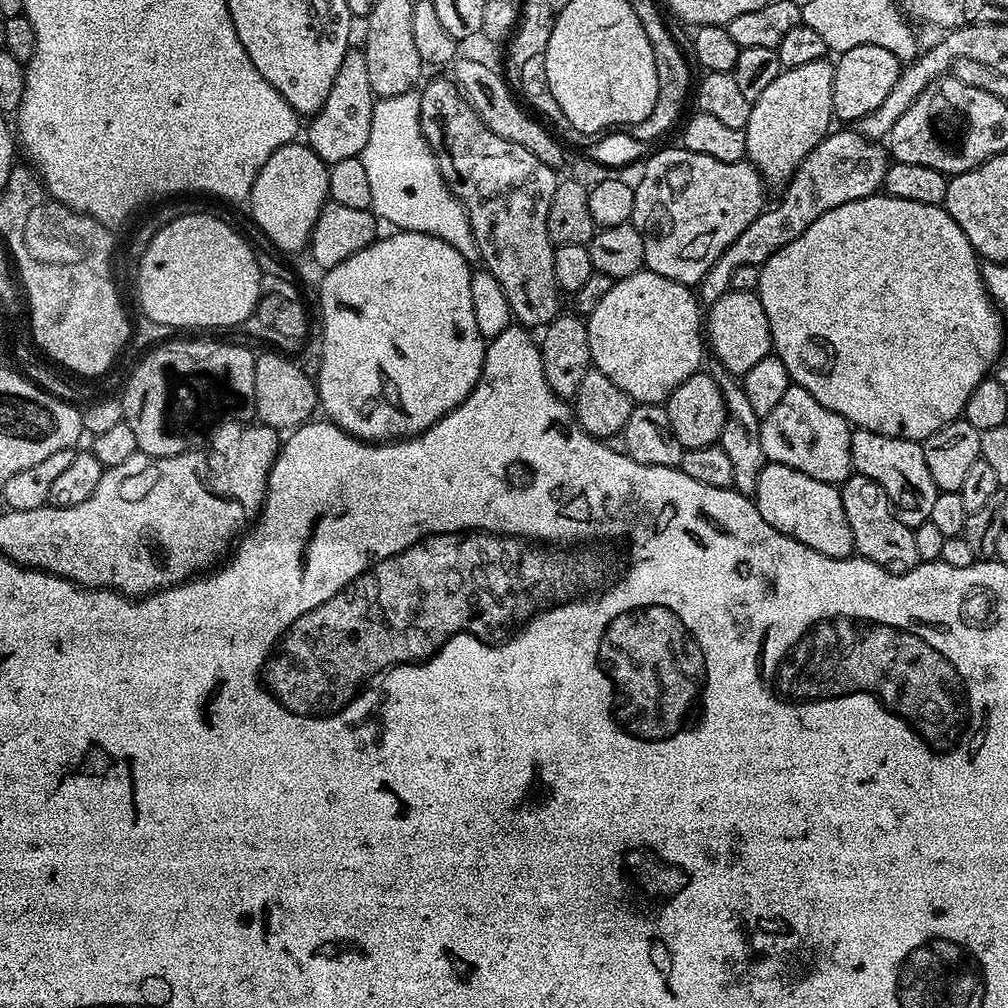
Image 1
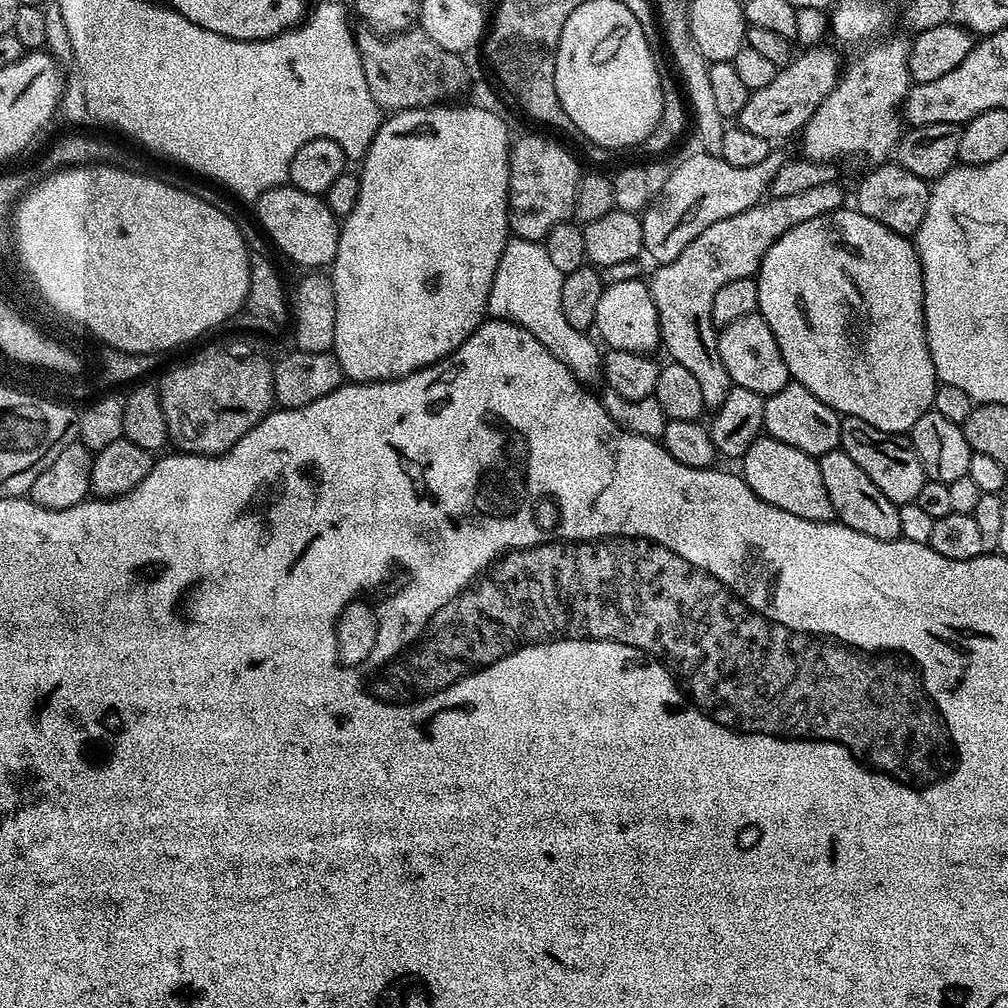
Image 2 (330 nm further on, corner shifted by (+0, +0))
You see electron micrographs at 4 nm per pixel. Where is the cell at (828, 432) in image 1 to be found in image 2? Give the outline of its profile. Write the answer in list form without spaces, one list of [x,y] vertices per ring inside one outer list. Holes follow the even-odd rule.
[[[789,382],[785,388],[778,390],[778,394],[769,396],[764,401],[764,432],[778,442],[786,442],[786,446],[794,446],[794,450],[802,450],[802,454],[810,454],[817,458],[840,447],[841,419],[840,413],[834,411],[830,406],[826,406],[826,402],[818,402],[818,398],[814,398],[814,394],[810,394],[810,390],[806,390],[806,386],[795,382]]]

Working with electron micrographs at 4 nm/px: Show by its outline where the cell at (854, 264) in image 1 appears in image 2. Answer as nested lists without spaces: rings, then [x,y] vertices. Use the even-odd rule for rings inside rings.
[[[845,206],[836,212],[827,212],[818,218],[810,218],[810,222],[802,222],[786,230],[786,234],[782,234],[782,238],[778,238],[774,246],[766,250],[760,270],[754,279],[758,286],[760,317],[766,322],[766,326],[770,326],[770,330],[774,330],[774,342],[778,342],[778,350],[782,350],[782,362],[786,362],[788,375],[795,383],[806,386],[806,390],[810,390],[810,394],[814,394],[818,402],[826,402],[826,406],[840,413],[841,417],[862,418],[878,430],[911,433],[914,422],[918,422],[918,418],[922,418],[922,414],[926,414],[932,408],[938,381],[934,362],[930,358],[930,346],[926,342],[924,275],[916,253],[916,245],[909,237],[882,226],[882,222],[874,222],[874,218],[866,218],[866,214],[856,211],[855,207]]]

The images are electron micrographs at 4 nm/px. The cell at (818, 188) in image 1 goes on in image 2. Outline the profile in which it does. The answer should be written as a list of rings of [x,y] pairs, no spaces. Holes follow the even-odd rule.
[[[839,183],[823,184],[814,186],[811,190],[806,190],[803,194],[790,194],[790,198],[778,198],[772,196],[756,205],[755,208],[748,208],[742,214],[734,214],[730,218],[722,218],[722,222],[714,222],[714,226],[706,226],[674,262],[666,262],[659,265],[650,279],[652,297],[654,306],[658,310],[658,322],[660,323],[660,339],[662,341],[663,351],[668,351],[671,363],[686,366],[690,374],[694,374],[698,386],[702,390],[702,402],[705,409],[715,410],[726,402],[726,394],[734,387],[730,374],[726,374],[726,366],[722,366],[722,357],[718,355],[718,342],[716,341],[718,330],[710,318],[710,305],[714,303],[714,294],[726,282],[734,282],[734,278],[746,278],[747,276],[755,277],[760,270],[760,263],[770,246],[786,230],[798,226],[802,222],[810,222],[810,218],[818,218],[827,212],[836,212],[845,207],[844,192],[839,188]]]

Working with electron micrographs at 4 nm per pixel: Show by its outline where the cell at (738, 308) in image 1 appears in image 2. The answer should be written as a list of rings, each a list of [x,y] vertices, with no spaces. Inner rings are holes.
[[[759,311],[719,329],[716,341],[722,366],[726,366],[726,374],[730,374],[735,387],[754,390],[754,394],[767,398],[778,394],[778,390],[790,382],[786,362],[782,362],[782,350],[778,350],[778,342],[774,342],[774,330],[766,326]]]

